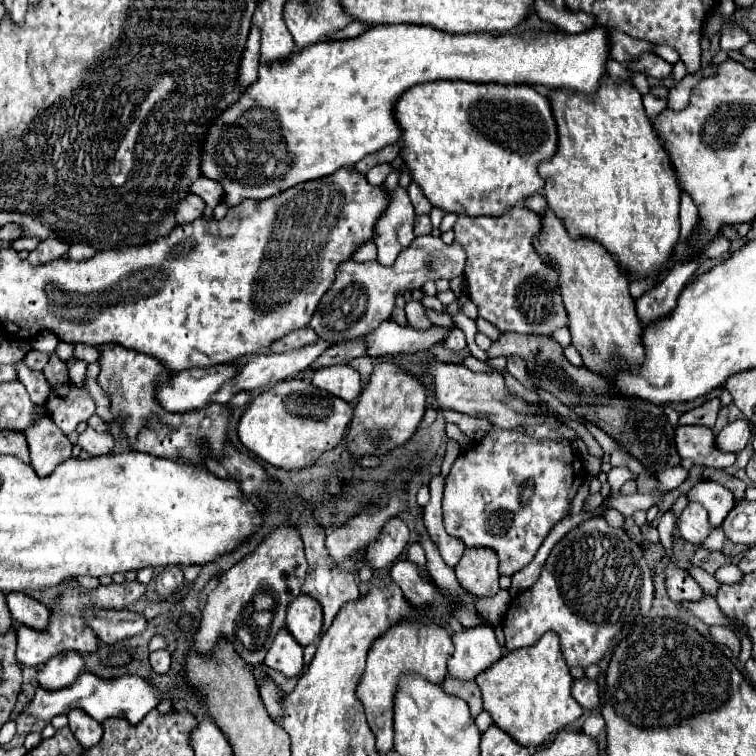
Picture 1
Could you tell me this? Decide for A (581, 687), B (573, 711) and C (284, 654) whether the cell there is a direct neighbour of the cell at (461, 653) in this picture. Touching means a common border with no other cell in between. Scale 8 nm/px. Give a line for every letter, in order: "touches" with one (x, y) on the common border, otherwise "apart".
A: apart
B: touches (490, 665)
C: apart

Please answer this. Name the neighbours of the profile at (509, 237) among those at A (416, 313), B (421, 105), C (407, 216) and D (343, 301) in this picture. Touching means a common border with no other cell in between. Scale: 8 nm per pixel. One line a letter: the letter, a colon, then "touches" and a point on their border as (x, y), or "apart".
A: apart
B: touches (490, 216)
C: apart
D: touches (465, 255)

